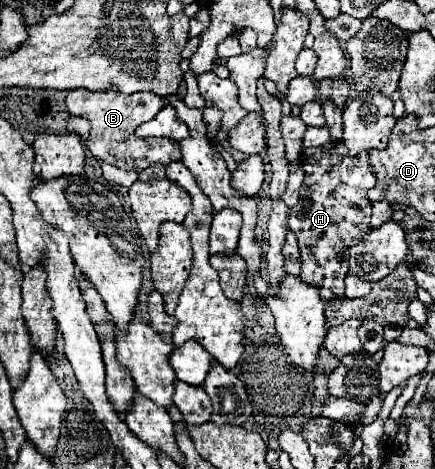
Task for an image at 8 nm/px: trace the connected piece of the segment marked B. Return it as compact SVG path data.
M73 89L67 95L67 111L77 117L85 117L91 123L91 137L85 141L95 159L115 165L123 171L141 171L153 163L171 163L181 161L181 151L175 149L177 143L173 139L139 139L135 137L137 125L147 119L153 119L163 107L165 101L149 91L139 91L131 95L123 95L117 89L107 91L87 91Z

